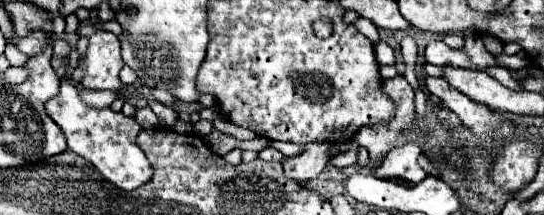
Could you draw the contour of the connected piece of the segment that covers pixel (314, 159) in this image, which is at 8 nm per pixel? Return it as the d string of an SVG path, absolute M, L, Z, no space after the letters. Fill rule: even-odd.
M311 142L309 148L299 154L289 158L287 162L283 162L283 170L285 176L301 186L305 186L309 180L313 180L329 162L327 158L327 148L329 142Z

